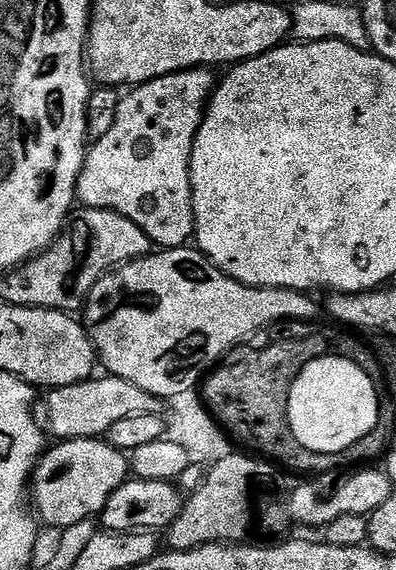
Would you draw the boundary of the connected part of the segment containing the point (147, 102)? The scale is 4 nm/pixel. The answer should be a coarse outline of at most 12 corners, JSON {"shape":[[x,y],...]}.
{"shape":[[207,68],[135,85],[88,148],[85,209],[157,249],[196,231]]}

